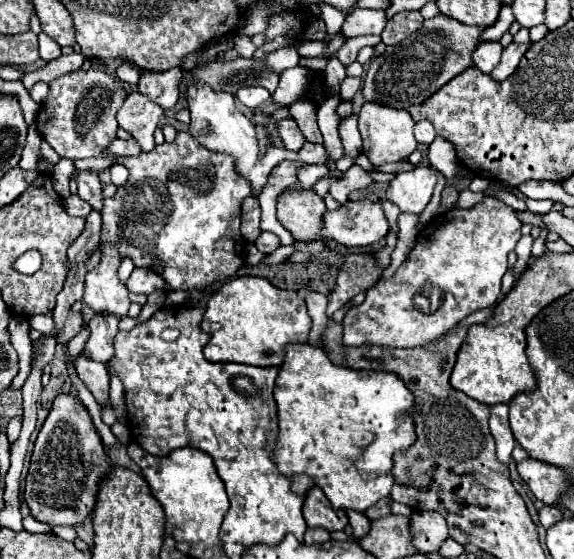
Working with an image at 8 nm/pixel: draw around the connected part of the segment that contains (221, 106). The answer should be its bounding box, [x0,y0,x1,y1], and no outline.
[187,80,335,196]

